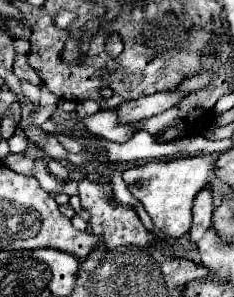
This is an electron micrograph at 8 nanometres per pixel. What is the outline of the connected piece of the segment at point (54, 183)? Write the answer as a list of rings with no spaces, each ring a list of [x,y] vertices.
[[[35,161],[35,169],[33,169],[33,175],[35,179],[39,181],[39,185],[47,191],[47,193],[63,193],[63,181],[57,177],[53,177],[49,171],[47,171],[47,165],[43,161]]]

